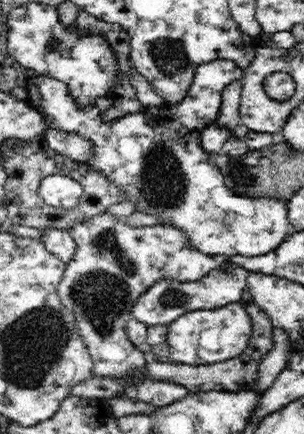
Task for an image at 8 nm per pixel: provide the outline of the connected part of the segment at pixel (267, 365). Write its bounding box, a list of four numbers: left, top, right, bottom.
[252,328,287,394]

